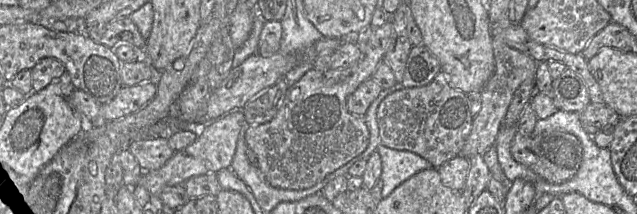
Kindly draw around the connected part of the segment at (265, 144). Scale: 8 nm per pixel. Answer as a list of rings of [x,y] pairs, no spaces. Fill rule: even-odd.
[[[388,21],[381,26],[369,24],[356,35],[356,44],[361,56],[355,65],[324,71],[315,68],[308,70],[300,80],[288,87],[284,101],[271,121],[260,125],[248,126],[245,133],[246,144],[256,154],[258,168],[271,186],[290,190],[310,188],[326,175],[365,151],[369,143],[368,128],[363,116],[358,116],[348,111],[346,102],[349,95],[361,83],[372,77],[389,47],[393,30],[392,21]]]

